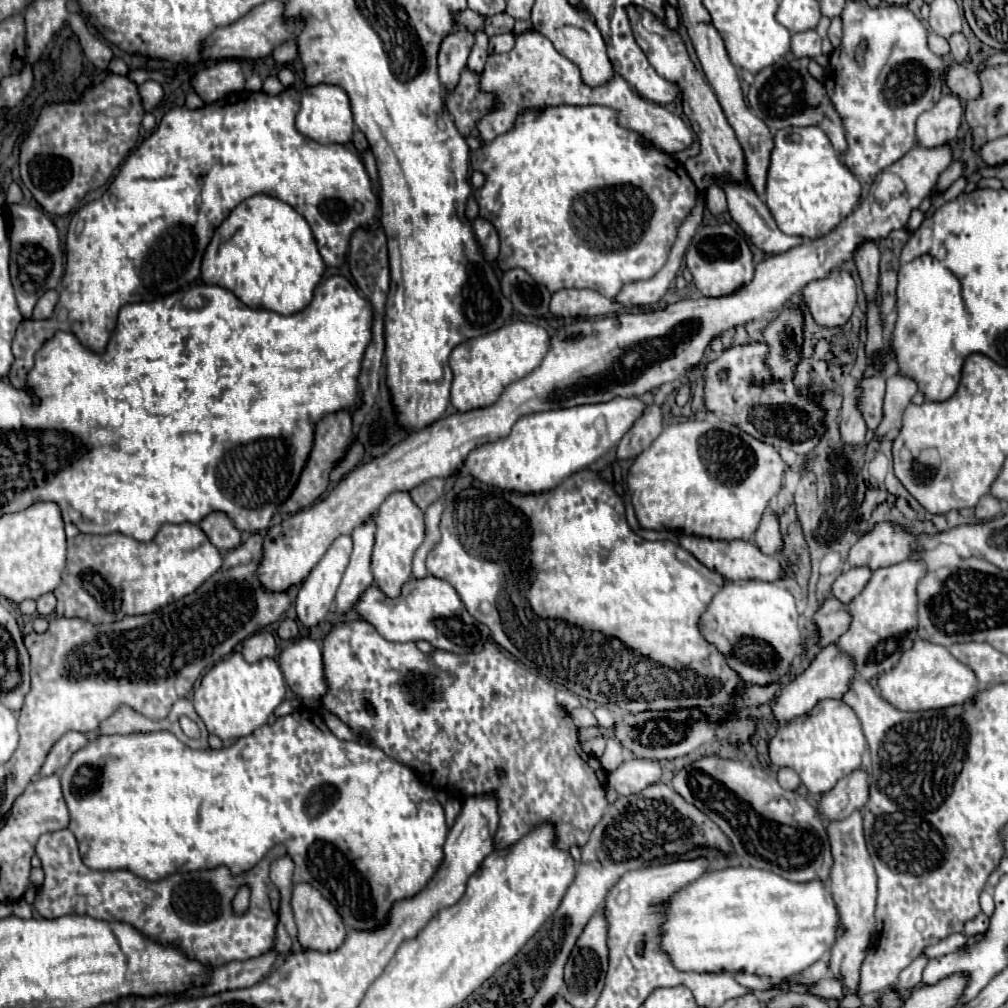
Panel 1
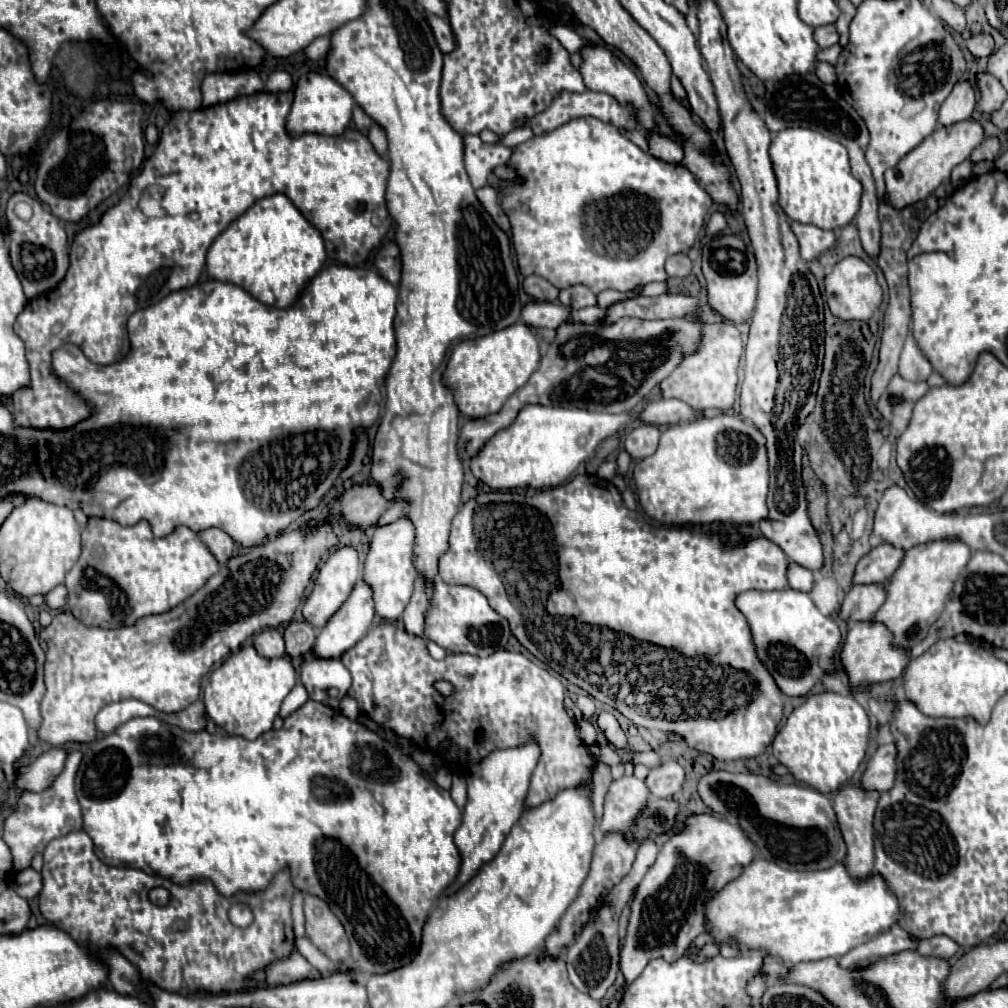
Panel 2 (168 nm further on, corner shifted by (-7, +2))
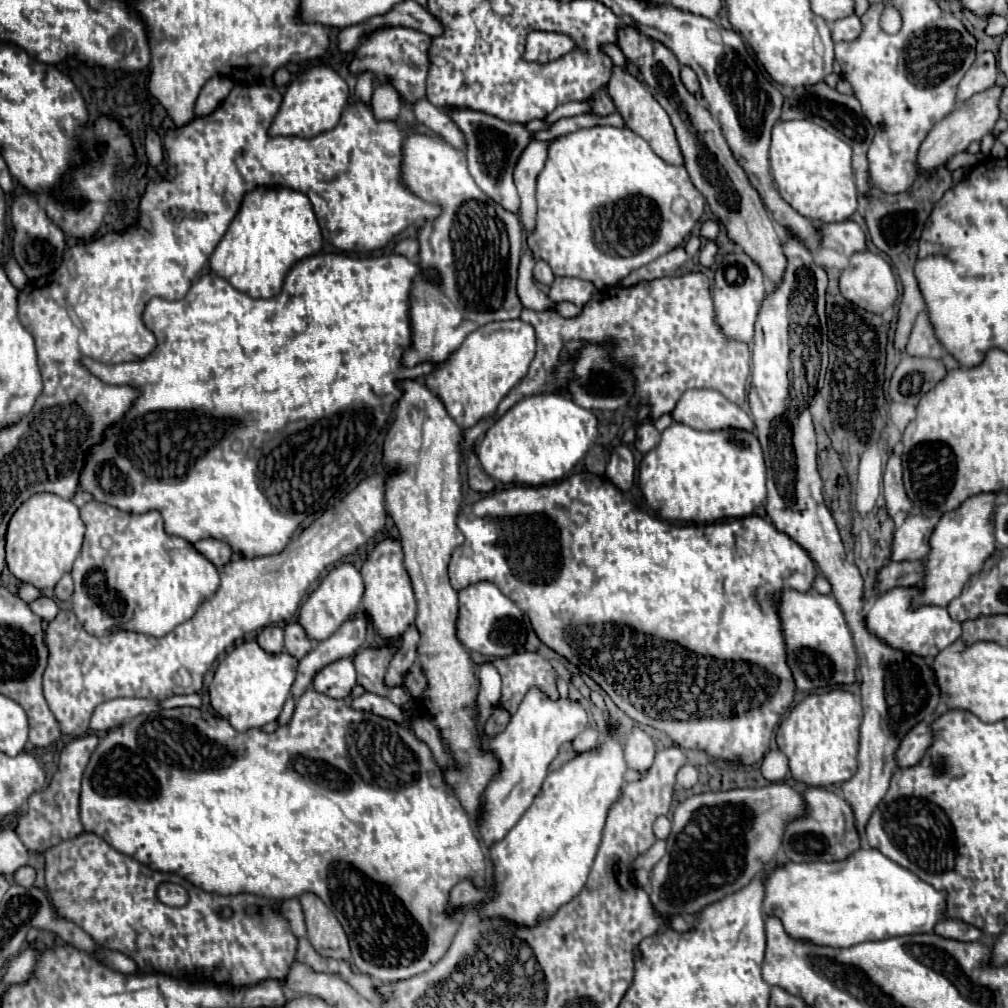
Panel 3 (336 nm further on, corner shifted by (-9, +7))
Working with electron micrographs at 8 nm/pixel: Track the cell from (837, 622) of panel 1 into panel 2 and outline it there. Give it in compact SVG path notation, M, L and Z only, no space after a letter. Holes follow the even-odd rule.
M854 585L838 611L838 617L846 623L852 621L868 621L878 607L884 603L882 585Z

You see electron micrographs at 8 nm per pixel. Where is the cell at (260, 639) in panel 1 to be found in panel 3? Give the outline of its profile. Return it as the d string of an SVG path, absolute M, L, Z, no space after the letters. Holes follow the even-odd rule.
M268 626L268 628L262 628L258 632L258 644L262 650L266 652L272 652L272 654L278 654L278 652L284 652L284 630L278 628L278 626Z

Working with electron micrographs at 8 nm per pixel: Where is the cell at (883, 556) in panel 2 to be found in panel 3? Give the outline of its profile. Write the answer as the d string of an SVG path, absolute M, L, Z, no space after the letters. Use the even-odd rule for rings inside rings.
M908 516L906 522L896 528L892 542L892 560L922 560L930 552L930 536L934 524L924 516Z

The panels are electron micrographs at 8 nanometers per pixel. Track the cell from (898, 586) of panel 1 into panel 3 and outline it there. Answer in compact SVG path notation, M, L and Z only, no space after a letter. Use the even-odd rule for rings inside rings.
M982 492L962 502L960 508L946 512L930 538L930 554L926 556L926 578L922 582L924 592L914 600L914 604L936 604L946 606L952 598L956 598L970 576L982 570L982 564L996 552L994 538L994 508L996 494Z

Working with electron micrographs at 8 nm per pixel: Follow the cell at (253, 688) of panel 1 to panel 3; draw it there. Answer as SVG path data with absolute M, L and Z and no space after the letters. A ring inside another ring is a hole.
M248 640L236 646L218 664L214 672L214 680L208 686L210 704L238 732L246 732L248 728L260 728L280 716L282 706L294 684L296 668L298 668L298 660L294 660L288 652L268 654L258 646L256 640Z

